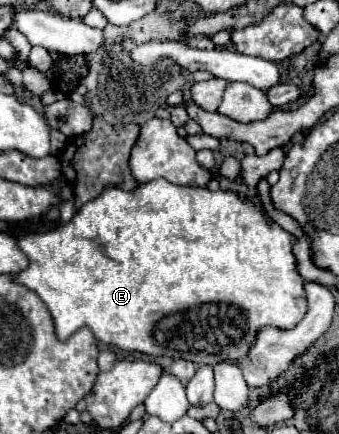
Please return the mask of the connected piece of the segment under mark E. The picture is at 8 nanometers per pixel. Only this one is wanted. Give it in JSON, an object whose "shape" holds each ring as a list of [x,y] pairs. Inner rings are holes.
{"shape":[[[155,179],[139,187],[139,191],[123,191],[123,189],[107,189],[97,199],[85,203],[69,223],[47,231],[47,233],[29,233],[17,239],[21,251],[29,257],[31,265],[27,271],[17,275],[17,281],[35,291],[55,321],[55,333],[61,341],[69,339],[77,329],[89,327],[97,341],[105,345],[115,345],[123,351],[139,351],[151,357],[171,357],[171,359],[189,359],[197,365],[215,365],[221,361],[239,363],[251,351],[257,333],[263,327],[277,327],[277,329],[293,329],[307,313],[307,295],[303,291],[303,277],[297,271],[297,259],[293,255],[293,245],[297,237],[285,231],[275,221],[267,221],[265,213],[253,201],[241,199],[235,191],[209,191],[207,187],[181,187],[173,185],[165,179]]]}

